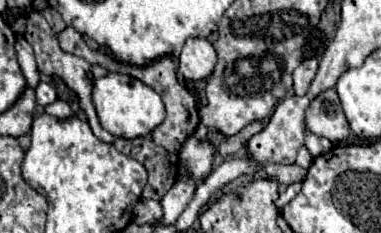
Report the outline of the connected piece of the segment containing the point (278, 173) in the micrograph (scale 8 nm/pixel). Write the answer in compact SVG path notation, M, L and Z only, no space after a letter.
M266 164L264 170L266 170L266 174L268 174L272 180L276 180L276 182L280 182L280 184L284 184L284 186L290 186L290 184L294 184L294 182L302 182L302 180L304 180L304 174L306 174L306 170L300 168L300 166L296 166L296 164L292 164L292 166Z

